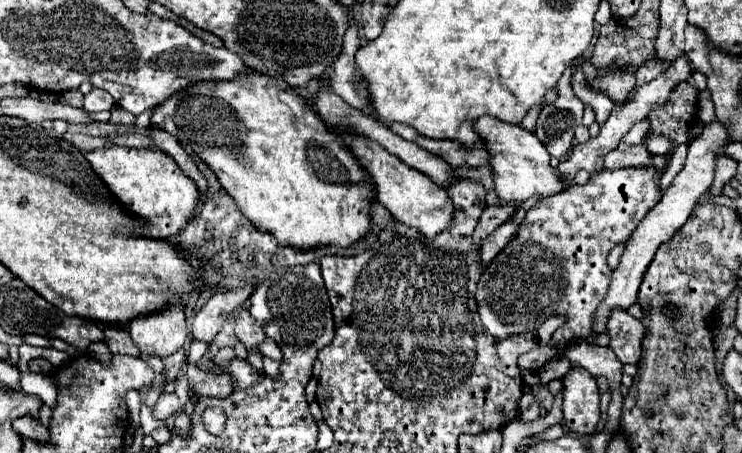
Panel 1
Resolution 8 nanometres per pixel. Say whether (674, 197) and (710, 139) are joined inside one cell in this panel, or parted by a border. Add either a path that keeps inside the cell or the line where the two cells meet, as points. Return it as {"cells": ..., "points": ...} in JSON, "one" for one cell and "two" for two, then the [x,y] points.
{"cells":"one","points":[[684,180],[690,157]]}

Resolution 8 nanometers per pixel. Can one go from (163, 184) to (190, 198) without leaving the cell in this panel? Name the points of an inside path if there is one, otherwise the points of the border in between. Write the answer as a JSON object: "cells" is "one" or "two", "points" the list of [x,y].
{"cells":"one","points":[[184,188]]}

